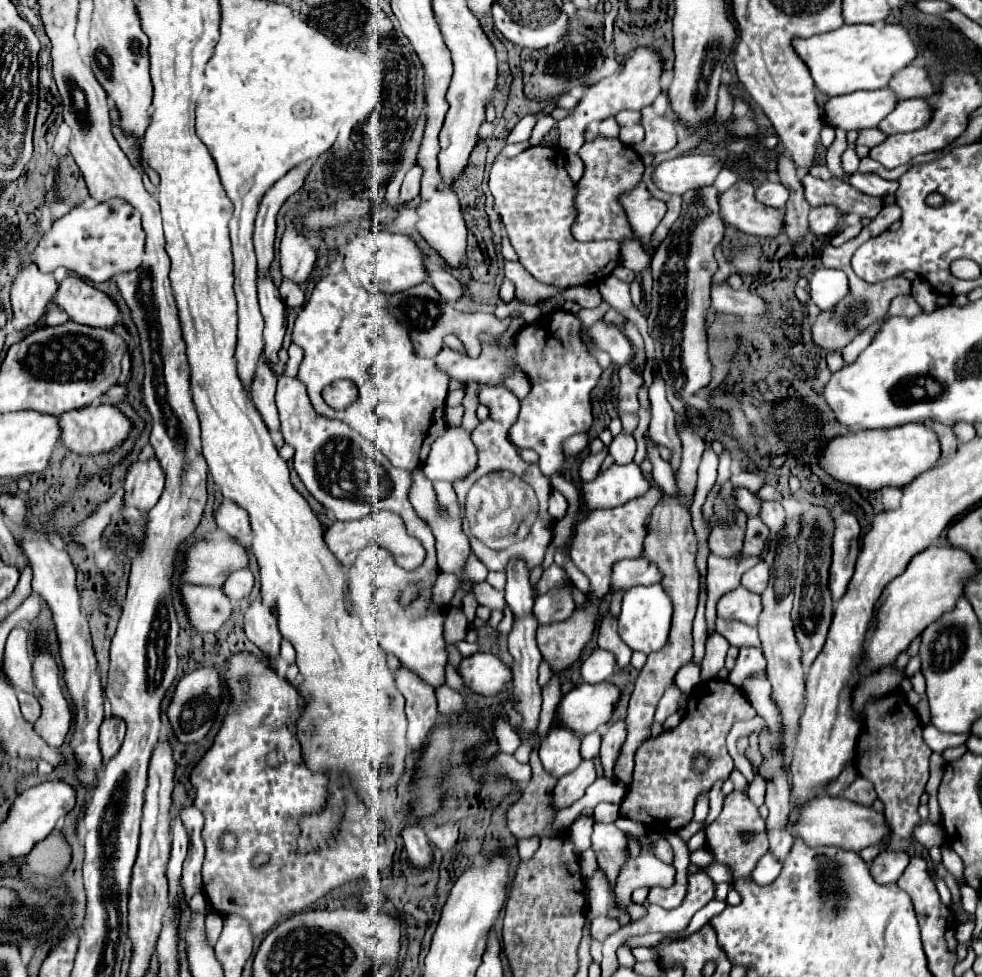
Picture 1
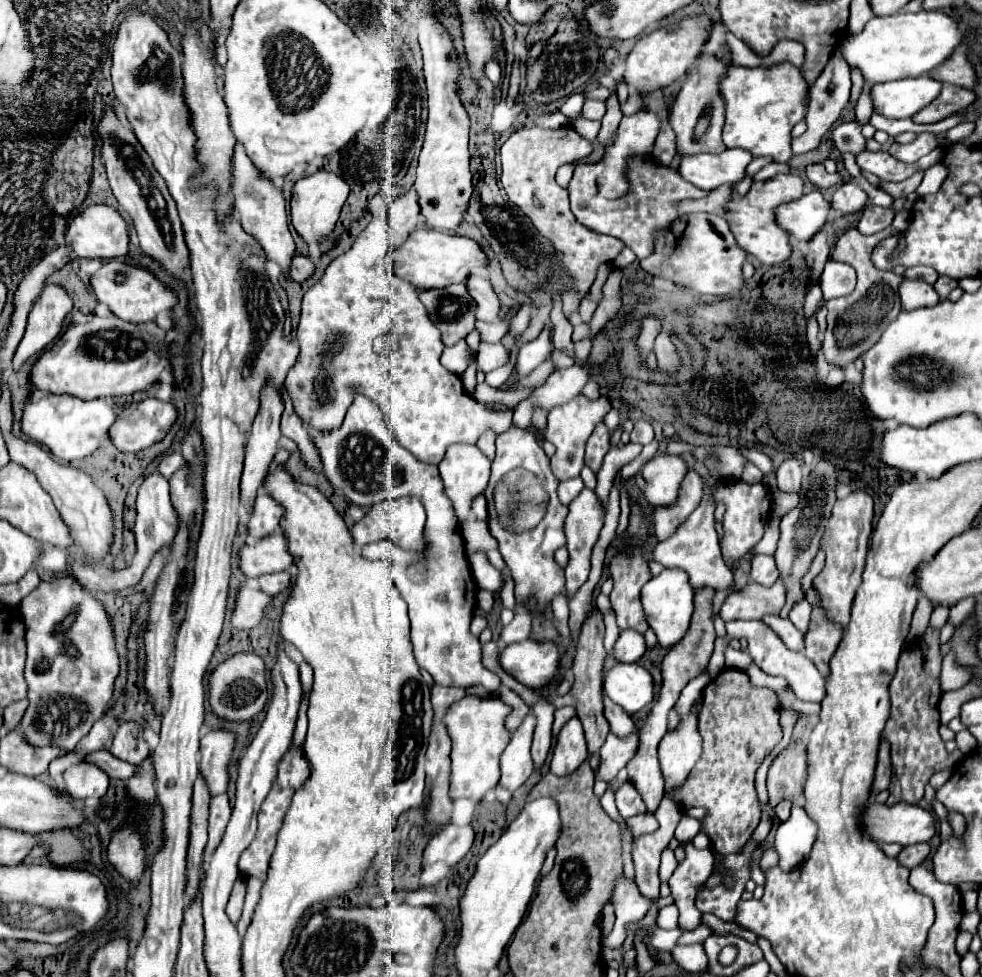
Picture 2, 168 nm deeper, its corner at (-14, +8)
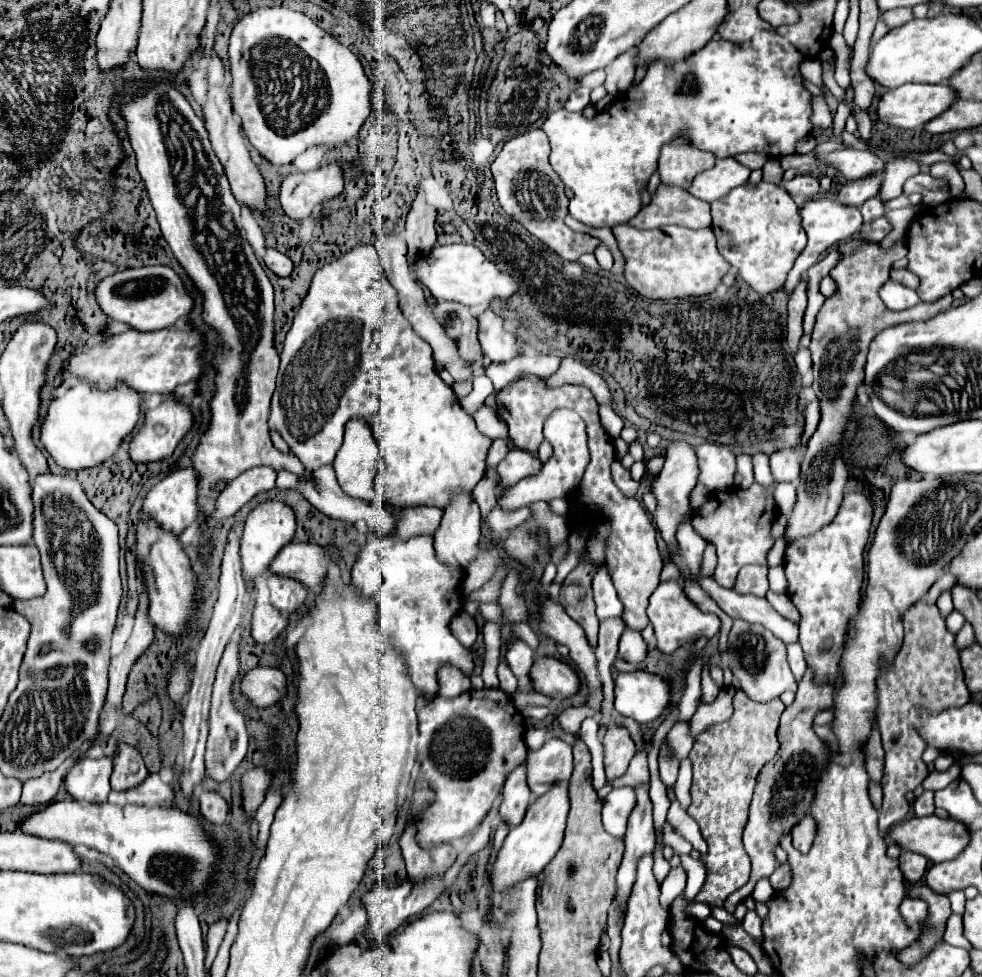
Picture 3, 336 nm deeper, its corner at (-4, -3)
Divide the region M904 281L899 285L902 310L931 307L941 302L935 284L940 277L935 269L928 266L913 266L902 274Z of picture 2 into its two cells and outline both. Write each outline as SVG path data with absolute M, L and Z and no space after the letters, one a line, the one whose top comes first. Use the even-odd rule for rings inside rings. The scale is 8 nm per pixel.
M913 266L906 268L902 276L904 279L920 279L931 285L935 285L937 279L940 277L940 275L935 272L935 269L928 266Z
M904 279L899 285L899 296L902 310L915 310L920 307L931 307L941 302L935 285L920 279Z

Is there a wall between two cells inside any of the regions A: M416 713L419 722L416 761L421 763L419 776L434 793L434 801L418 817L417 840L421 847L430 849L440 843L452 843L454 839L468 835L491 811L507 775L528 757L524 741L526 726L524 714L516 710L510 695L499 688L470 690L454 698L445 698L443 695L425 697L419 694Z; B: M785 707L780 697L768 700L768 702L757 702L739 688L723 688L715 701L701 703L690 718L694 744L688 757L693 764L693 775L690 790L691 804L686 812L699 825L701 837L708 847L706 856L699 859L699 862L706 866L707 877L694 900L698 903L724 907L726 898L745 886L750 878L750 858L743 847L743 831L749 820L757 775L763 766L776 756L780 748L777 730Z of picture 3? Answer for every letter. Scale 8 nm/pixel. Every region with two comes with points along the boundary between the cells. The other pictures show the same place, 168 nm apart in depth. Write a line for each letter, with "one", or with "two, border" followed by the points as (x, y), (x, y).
A: one
B: two, border (736, 688), (731, 698), (732, 713), (723, 721), (709, 725), (694, 737)

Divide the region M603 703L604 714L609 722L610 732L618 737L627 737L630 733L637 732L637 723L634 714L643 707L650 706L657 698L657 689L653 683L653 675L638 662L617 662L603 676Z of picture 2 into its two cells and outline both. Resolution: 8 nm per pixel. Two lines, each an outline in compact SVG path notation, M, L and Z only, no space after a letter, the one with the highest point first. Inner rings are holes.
M617 662L604 673L602 690L603 695L633 717L637 711L654 702L658 691L653 675L638 662Z
M602 696L604 703L604 714L609 722L610 732L618 737L627 737L630 733L637 732L637 723L632 715L629 715L620 705L610 700L608 696Z

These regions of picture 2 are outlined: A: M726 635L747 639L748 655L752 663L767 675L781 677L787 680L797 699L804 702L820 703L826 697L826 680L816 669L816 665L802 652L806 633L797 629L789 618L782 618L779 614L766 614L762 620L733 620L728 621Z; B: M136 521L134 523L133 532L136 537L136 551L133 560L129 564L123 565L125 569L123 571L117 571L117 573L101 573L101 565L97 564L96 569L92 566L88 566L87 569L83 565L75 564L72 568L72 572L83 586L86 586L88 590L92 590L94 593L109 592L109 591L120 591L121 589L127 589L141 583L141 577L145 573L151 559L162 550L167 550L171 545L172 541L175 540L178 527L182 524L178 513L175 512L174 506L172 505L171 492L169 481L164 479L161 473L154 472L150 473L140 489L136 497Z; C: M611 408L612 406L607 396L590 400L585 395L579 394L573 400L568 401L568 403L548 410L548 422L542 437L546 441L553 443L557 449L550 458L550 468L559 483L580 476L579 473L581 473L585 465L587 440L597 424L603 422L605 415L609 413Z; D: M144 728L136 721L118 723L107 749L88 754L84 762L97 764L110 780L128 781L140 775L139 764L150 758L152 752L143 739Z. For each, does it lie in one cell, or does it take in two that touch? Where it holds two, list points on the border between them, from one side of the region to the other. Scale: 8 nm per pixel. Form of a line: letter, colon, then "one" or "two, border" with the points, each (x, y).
A: two, border (761, 620), (789, 648), (801, 652)
B: one
C: one
D: two, border (106, 749), (117, 758), (138, 766)

